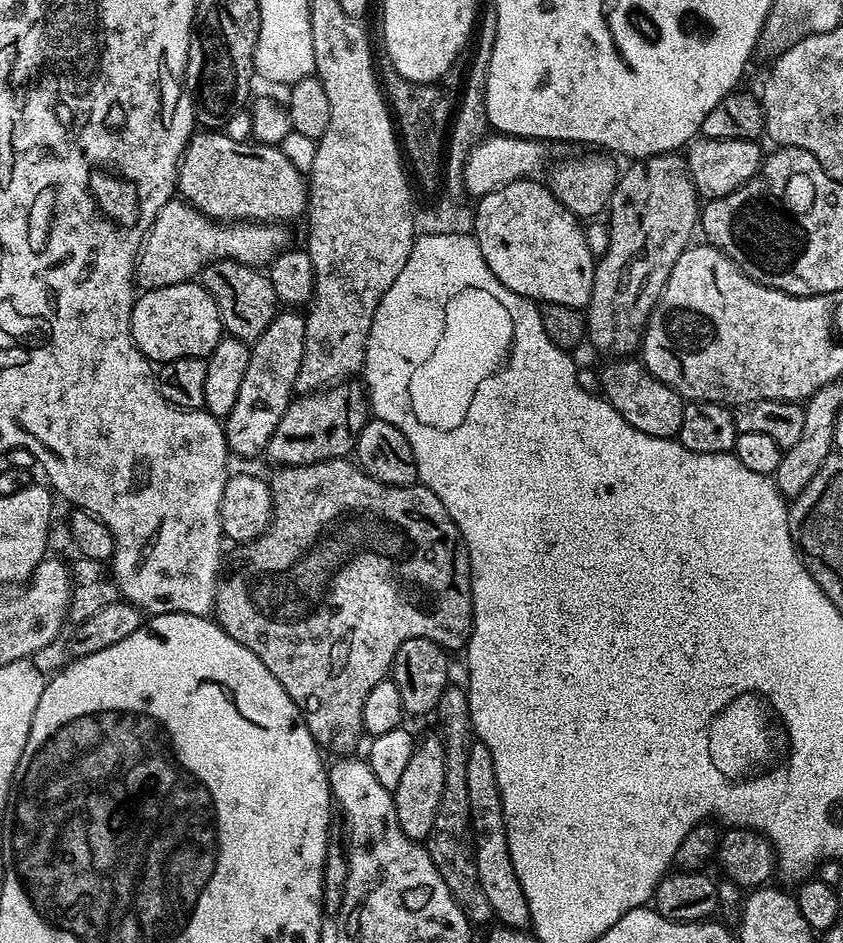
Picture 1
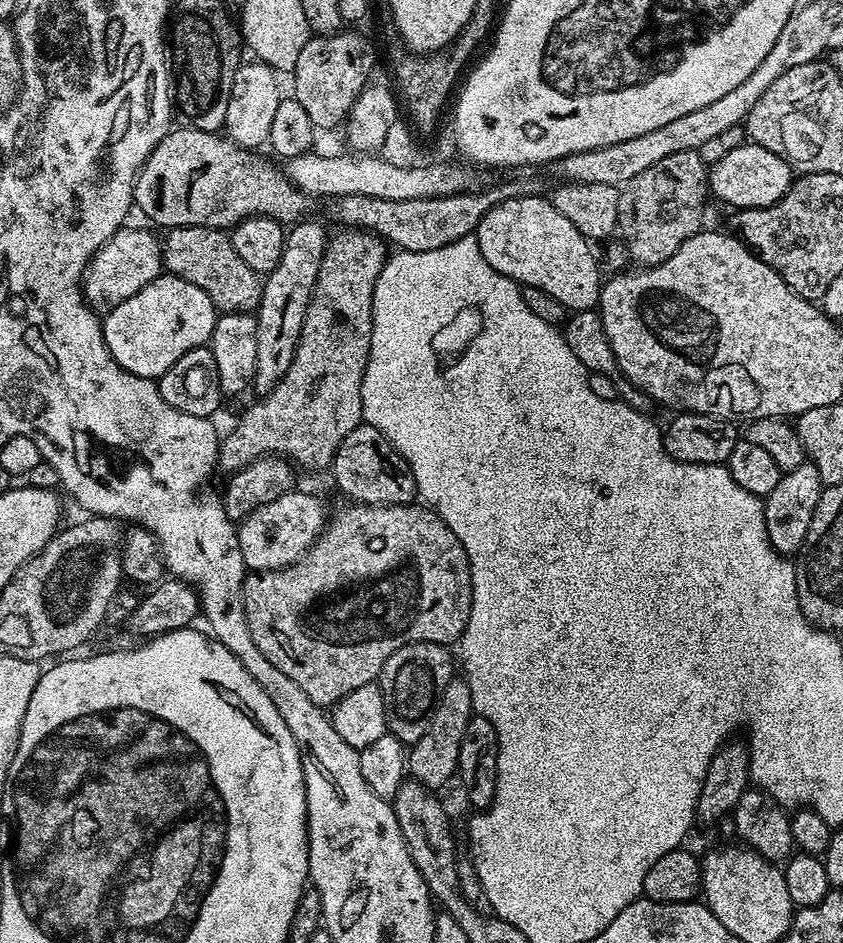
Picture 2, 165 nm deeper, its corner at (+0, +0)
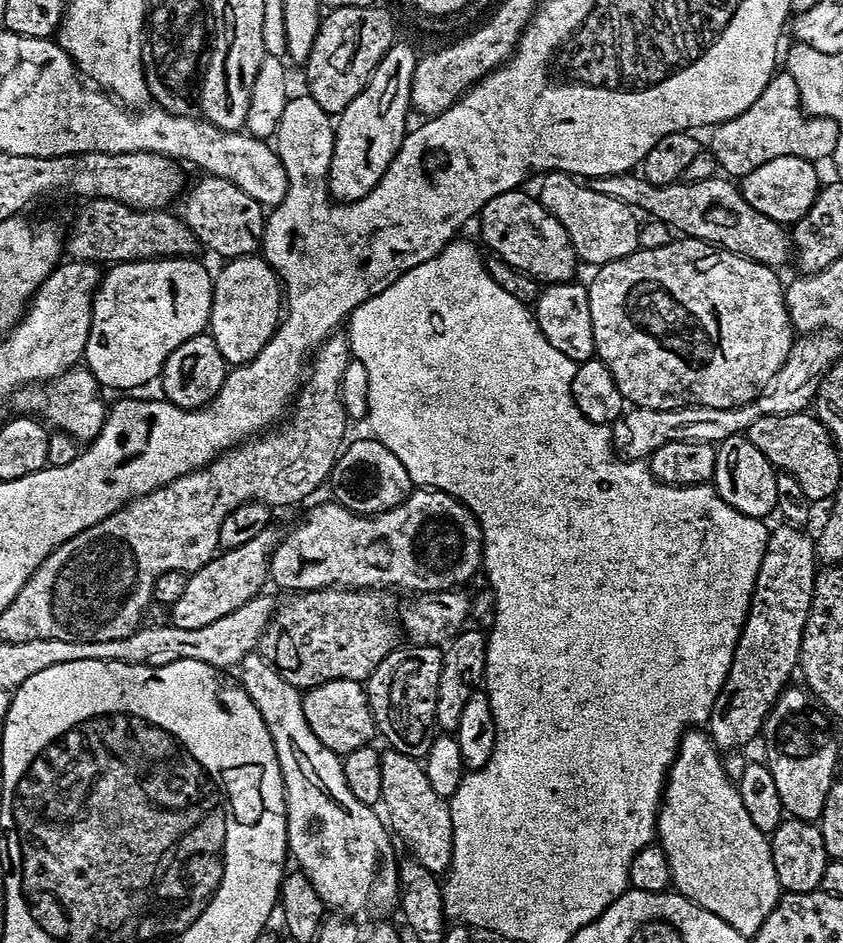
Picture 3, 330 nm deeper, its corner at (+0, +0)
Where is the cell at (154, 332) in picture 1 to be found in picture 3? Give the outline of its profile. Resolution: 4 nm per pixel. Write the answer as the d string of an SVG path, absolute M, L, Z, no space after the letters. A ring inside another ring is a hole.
M187 256L125 260L113 263L109 267L112 269L103 273L92 300L90 334L82 357L97 384L108 389L153 383L164 369L166 358L182 342L208 328L214 276L198 261Z

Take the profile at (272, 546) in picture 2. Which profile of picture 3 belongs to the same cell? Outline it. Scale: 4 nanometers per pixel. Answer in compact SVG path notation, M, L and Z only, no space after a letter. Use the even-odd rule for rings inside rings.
M417 487L408 499L385 512L361 514L335 502L316 504L300 520L297 528L283 533L268 558L271 583L289 588L289 593L313 592L319 588L366 588L389 590L405 588L408 594L451 592L464 586L475 572L479 573L484 558L482 530L474 514L460 500L436 488Z

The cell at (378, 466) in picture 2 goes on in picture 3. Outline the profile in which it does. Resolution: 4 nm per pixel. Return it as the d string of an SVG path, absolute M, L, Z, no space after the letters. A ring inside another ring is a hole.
M374 438L356 440L345 443L330 477L331 499L352 512L375 514L385 512L398 506L414 491L410 474L406 474L406 466L398 462L395 454L390 454L382 442Z

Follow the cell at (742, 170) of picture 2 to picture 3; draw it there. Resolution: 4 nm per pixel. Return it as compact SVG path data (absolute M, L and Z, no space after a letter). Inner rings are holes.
M797 156L770 158L770 162L762 162L758 170L750 170L738 184L742 198L758 210L758 214L766 214L766 218L774 218L774 222L791 226L803 218L806 210L814 202L817 192L822 187L822 179L816 173L817 165L810 160Z

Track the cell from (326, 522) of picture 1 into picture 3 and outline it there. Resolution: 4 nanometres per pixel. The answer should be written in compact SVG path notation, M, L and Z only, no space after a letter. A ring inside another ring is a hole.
M319 588L313 592L301 592L293 595L292 600L288 600L285 604L281 603L276 611L272 613L272 619L264 628L264 632L260 635L260 643L258 651L268 663L275 666L278 674L282 674L282 678L286 678L286 682L290 682L290 686L301 690L307 690L318 686L322 682L330 682L331 680L359 680L367 681L368 675L378 666L378 662L382 662L382 658L386 658L386 654L390 654L393 648L397 647L396 632L398 628L395 623L388 621L388 604L384 601L385 593L380 590L369 590L366 588Z

